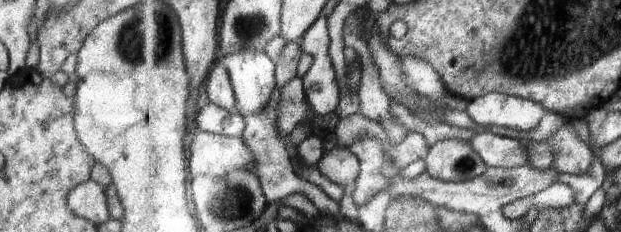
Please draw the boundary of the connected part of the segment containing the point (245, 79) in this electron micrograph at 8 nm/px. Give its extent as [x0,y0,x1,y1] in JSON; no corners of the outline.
[224,50,279,116]

